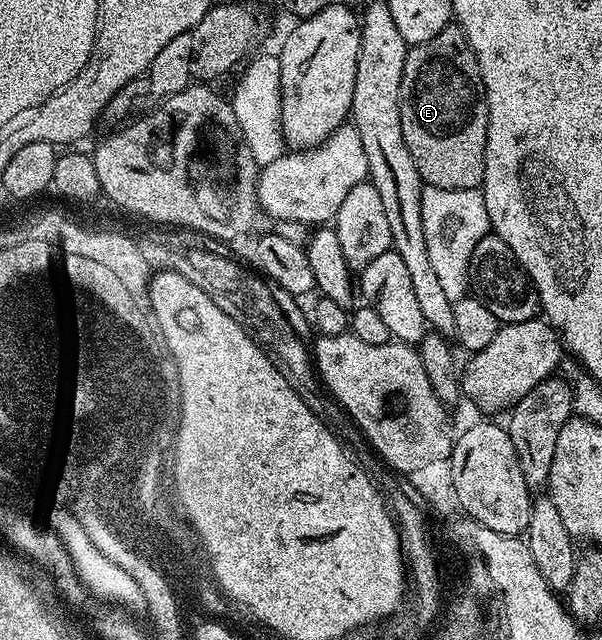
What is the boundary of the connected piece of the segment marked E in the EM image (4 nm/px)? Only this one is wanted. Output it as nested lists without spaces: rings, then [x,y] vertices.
[[[447,25],[433,39],[420,45],[408,48],[405,59],[405,71],[401,71],[401,95],[399,96],[399,110],[401,111],[401,135],[405,135],[405,147],[409,147],[409,155],[413,155],[413,163],[417,167],[424,186],[432,185],[442,189],[478,189],[483,184],[485,175],[485,139],[487,138],[487,98],[483,91],[483,80],[477,59],[465,39],[465,35],[458,25]]]

